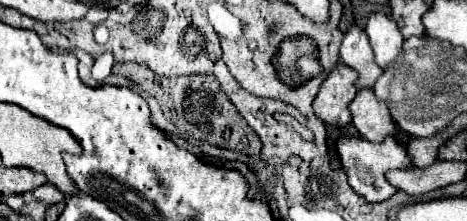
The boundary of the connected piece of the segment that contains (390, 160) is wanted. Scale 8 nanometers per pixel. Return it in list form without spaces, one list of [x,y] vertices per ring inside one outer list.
[[[342,138],[342,140],[338,140],[338,154],[340,154],[342,166],[348,172],[348,182],[354,188],[354,192],[364,196],[372,204],[388,200],[398,192],[386,180],[386,172],[402,170],[402,168],[414,168],[414,164],[410,162],[410,158],[406,154],[406,148],[400,146],[394,138],[386,138],[382,144],[366,142],[362,138]]]

